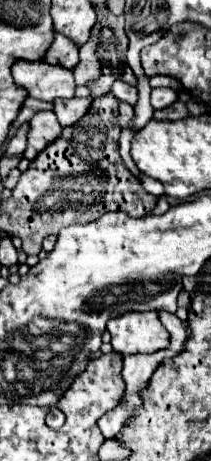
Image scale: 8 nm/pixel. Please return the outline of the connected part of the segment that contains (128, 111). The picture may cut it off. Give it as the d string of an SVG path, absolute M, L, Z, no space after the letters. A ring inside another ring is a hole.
M121 102L119 104L119 128L125 130L125 128L133 128L133 108L127 104L127 102Z

